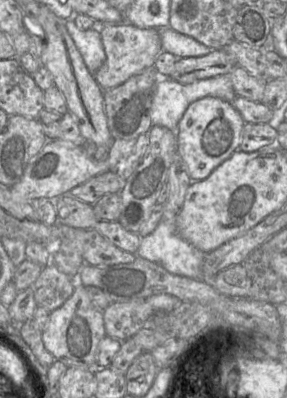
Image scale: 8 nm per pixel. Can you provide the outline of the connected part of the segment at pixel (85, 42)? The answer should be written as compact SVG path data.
M72 19L65 21L66 29L80 52L90 73L94 74L105 63L106 55L98 28L79 29Z

